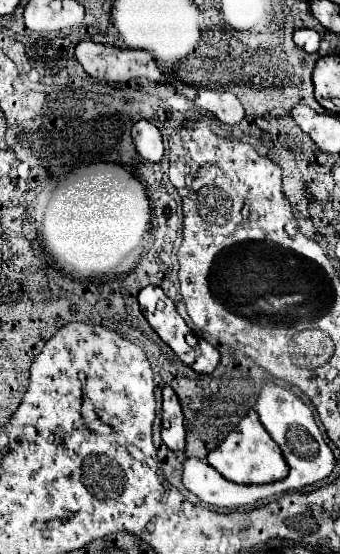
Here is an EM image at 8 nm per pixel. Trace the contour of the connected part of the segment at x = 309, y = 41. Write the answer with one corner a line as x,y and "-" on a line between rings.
299,29
299,31
295,31
293,41
299,47
303,47
307,53
317,53
319,43
321,43
321,35
315,29

